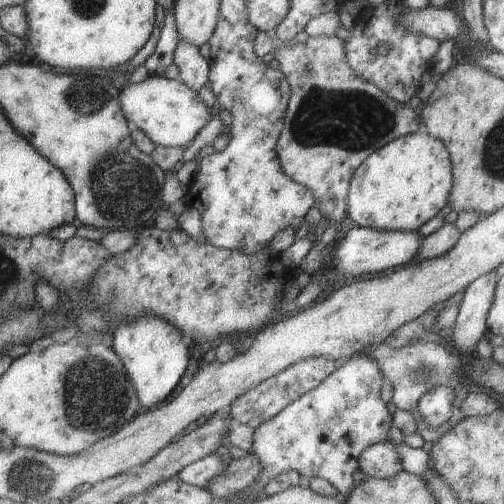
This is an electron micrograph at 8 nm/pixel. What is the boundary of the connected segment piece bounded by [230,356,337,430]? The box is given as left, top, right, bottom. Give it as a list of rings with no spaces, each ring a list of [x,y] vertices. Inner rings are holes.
[[[314,356],[314,358],[304,358],[300,362],[294,362],[292,366],[284,368],[282,372],[274,374],[271,378],[260,382],[258,386],[254,386],[252,390],[248,390],[246,394],[242,394],[240,398],[236,398],[230,407],[230,414],[237,422],[246,424],[246,426],[255,430],[258,426],[282,412],[292,402],[295,402],[310,390],[317,388],[336,370],[334,360],[324,356]]]

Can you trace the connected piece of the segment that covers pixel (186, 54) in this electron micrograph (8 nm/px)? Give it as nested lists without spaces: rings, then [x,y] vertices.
[[[179,38],[174,54],[174,63],[180,70],[179,81],[184,82],[196,91],[207,86],[210,68],[207,58],[200,54],[200,47]]]

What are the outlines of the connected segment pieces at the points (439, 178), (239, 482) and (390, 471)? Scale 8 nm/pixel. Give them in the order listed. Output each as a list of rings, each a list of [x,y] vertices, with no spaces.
[[[425,128],[399,137],[376,150],[356,168],[346,200],[348,217],[360,227],[386,231],[418,230],[447,204],[454,188],[453,168],[444,142],[428,134]]]
[[[251,451],[240,460],[233,459],[232,463],[226,468],[226,472],[222,472],[222,476],[218,476],[210,484],[206,484],[206,489],[219,500],[222,496],[250,488],[253,482],[256,482],[258,474],[262,474],[262,462]]]
[[[378,442],[362,450],[358,456],[359,468],[376,479],[393,478],[403,471],[400,454],[392,442]]]

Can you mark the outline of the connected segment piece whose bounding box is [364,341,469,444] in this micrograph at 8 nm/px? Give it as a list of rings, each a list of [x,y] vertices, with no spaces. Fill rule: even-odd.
[[[417,341],[411,342],[403,348],[390,348],[386,346],[386,342],[382,342],[376,346],[373,346],[367,353],[372,360],[378,362],[380,370],[386,381],[390,382],[394,387],[394,396],[392,396],[391,402],[395,404],[398,408],[397,410],[402,410],[404,412],[410,412],[414,422],[416,422],[417,433],[424,439],[425,442],[436,443],[440,438],[450,432],[460,422],[460,420],[465,418],[465,415],[461,412],[461,404],[468,394],[466,382],[461,380],[461,374],[463,372],[464,363],[467,363],[469,359],[462,358],[457,352],[449,352],[447,348],[444,348],[440,343]],[[442,384],[445,386],[450,386],[456,392],[456,398],[454,400],[454,412],[452,412],[452,418],[442,424],[440,428],[435,431],[426,424],[426,420],[418,414],[418,400],[424,392],[428,392],[429,388],[433,385]]]

